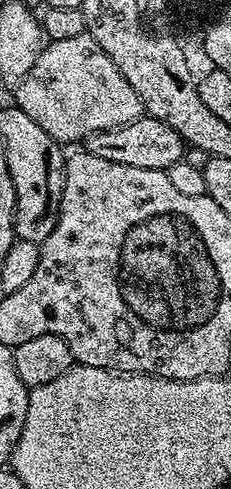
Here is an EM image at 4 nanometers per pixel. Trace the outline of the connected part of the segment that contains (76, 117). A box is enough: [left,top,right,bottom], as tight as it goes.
[16,34,144,142]

